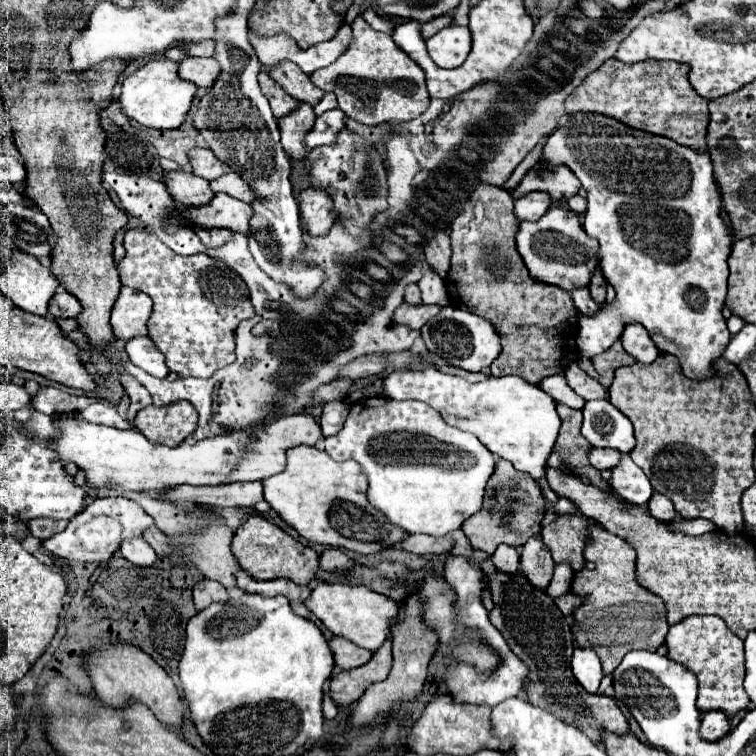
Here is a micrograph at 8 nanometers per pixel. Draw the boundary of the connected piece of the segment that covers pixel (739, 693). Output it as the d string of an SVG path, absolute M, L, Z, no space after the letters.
M691 615L683 621L669 627L669 633L665 637L667 645L667 657L685 665L687 669L693 669L697 681L699 681L699 695L697 695L697 707L707 711L721 711L729 719L737 713L745 713L751 705L751 699L747 697L743 689L743 677L745 677L745 659L743 659L743 641L735 637L723 623L723 619L715 615Z

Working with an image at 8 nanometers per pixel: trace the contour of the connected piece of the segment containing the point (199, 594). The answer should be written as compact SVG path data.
M203 579L193 587L193 603L195 603L197 611L209 607L211 603L227 603L227 601L229 601L229 593L217 581Z

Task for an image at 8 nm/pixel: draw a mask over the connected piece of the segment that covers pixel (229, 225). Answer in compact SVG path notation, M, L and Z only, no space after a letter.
M215 193L213 201L201 207L185 207L177 205L167 213L167 221L163 223L163 229L167 233L179 231L179 227L191 227L191 229L229 229L231 233L243 233L249 231L249 217L251 217L251 205L243 203L239 199L233 199L225 193Z

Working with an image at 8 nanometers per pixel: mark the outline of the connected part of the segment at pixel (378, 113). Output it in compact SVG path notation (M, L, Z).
M363 17L351 23L351 45L329 67L317 69L311 81L323 89L333 91L339 101L339 109L365 125L381 125L387 121L411 121L429 107L429 93L425 87L423 69L403 53L391 35L371 29Z

